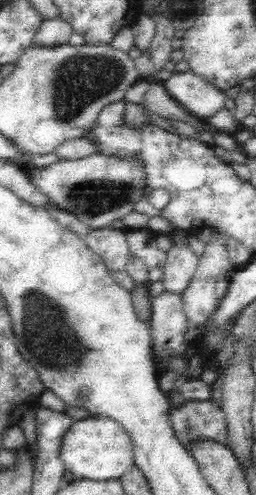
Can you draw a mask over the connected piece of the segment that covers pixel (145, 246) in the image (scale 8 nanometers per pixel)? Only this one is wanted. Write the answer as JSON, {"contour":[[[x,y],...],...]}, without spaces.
{"contour":[[[146,227],[143,229],[126,230],[130,256],[134,255],[146,263],[150,282],[161,280],[167,261],[165,253],[157,243],[157,232]]]}

